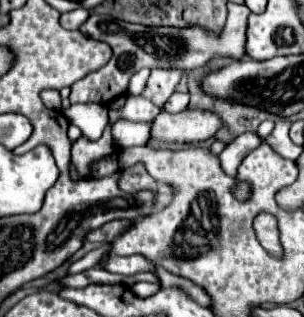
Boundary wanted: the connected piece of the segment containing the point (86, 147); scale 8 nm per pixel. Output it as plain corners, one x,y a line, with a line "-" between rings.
108,122
100,140
88,140
86,136
80,136
72,144
72,164
78,172
78,176
82,180
86,180
92,174
92,164
94,162
118,154
118,150
120,148
116,146
116,142
112,138
112,122

